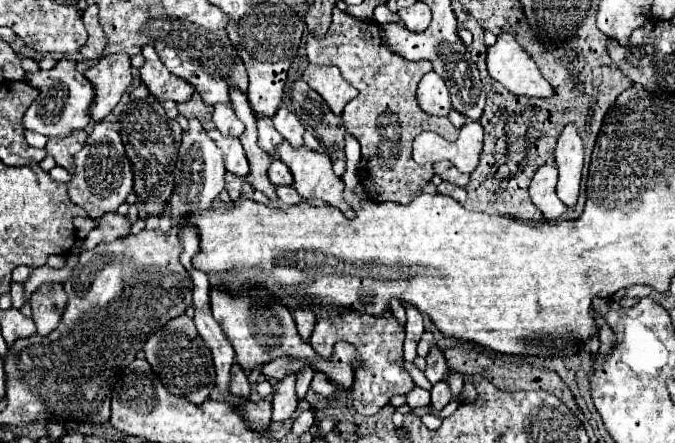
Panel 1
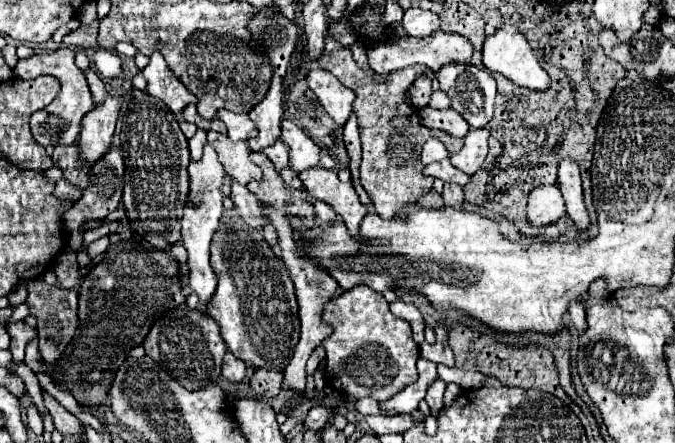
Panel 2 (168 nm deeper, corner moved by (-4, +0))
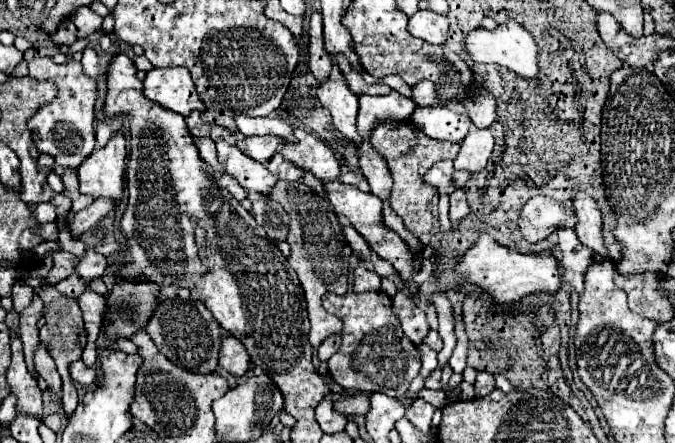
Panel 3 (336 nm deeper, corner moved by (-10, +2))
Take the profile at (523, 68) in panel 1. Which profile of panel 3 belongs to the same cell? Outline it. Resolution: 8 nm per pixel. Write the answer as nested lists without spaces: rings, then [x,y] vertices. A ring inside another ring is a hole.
[[[517,21],[501,23],[493,31],[477,29],[477,31],[473,31],[473,33],[467,35],[465,45],[467,45],[467,51],[469,51],[471,59],[477,61],[477,63],[503,65],[503,67],[511,69],[513,73],[517,73],[523,79],[535,79],[537,73],[539,73],[539,67],[537,67],[537,55],[539,55],[537,43],[535,43],[533,35],[527,29],[523,29],[523,25],[519,25]]]

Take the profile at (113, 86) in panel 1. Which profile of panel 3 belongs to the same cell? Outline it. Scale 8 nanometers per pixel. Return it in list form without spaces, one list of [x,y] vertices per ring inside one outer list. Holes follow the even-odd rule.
[[[123,129],[111,135],[105,147],[93,149],[91,157],[79,165],[81,193],[91,197],[123,197],[123,169],[125,169],[125,137]]]

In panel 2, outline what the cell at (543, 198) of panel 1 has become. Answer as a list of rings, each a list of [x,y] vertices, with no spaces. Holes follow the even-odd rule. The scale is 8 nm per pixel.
[[[541,185],[529,193],[527,221],[533,227],[545,227],[565,215],[563,195],[557,185]]]

